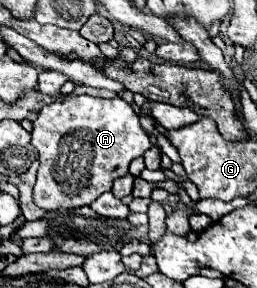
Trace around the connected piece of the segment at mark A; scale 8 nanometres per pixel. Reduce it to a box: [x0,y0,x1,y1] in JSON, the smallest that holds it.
[32,95,152,211]

